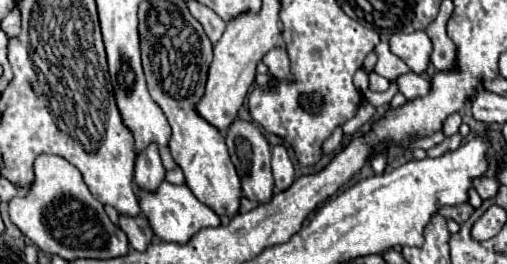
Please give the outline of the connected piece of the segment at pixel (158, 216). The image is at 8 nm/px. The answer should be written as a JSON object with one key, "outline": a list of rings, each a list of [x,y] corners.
{"outline":[[[163,180],[157,190],[143,190],[139,186],[137,188],[137,198],[139,198],[139,206],[141,206],[141,214],[149,220],[149,226],[153,230],[155,236],[159,236],[165,242],[177,242],[177,244],[185,244],[193,232],[199,232],[203,226],[219,226],[219,216],[203,202],[199,202],[193,192],[183,184],[183,186],[175,186],[167,180]]]}

